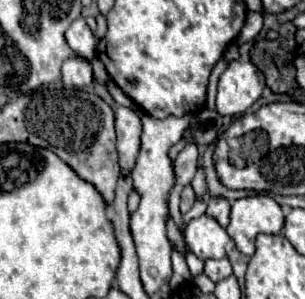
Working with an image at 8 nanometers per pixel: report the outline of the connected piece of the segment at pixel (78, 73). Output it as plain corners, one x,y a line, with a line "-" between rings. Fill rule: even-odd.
74,54
72,58
64,60
62,80
64,80
64,86
70,86
70,88
80,88
80,86
92,84
94,78
92,78
90,62
84,60
84,56
80,56
80,54

